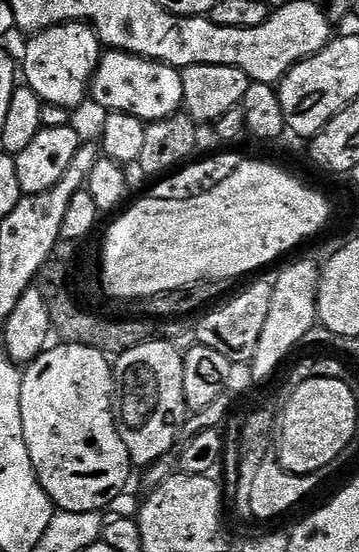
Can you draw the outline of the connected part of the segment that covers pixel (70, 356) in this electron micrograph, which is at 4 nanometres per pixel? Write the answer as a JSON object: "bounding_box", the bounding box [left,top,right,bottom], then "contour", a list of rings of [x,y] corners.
{"bounding_box":[21,343,135,513],"contour":[[[57,343],[52,346],[51,351],[42,353],[36,361],[32,362],[27,369],[28,375],[24,376],[23,403],[21,406],[23,407],[24,435],[27,439],[28,450],[31,451],[31,461],[41,485],[47,491],[47,495],[53,501],[54,506],[67,513],[101,513],[105,511],[105,508],[128,487],[129,476],[135,472],[135,466],[129,460],[129,452],[121,438],[118,422],[115,420],[115,369],[113,373],[109,361],[110,358],[106,354],[95,351],[91,347]]]}

